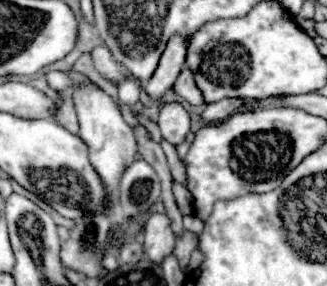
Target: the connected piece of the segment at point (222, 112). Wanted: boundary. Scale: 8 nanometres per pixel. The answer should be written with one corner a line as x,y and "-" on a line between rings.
225,98
221,102
215,102
215,104
209,104
201,118
205,120
205,124
215,124
215,122
223,122
227,120
231,114
235,114
239,108
243,106
243,98

